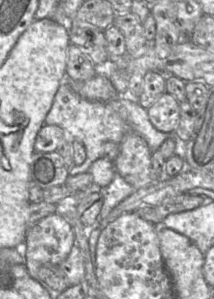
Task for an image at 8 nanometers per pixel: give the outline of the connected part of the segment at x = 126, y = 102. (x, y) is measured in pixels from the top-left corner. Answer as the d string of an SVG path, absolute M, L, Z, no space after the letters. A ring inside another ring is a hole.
M67 83L59 85L52 106L45 118L45 124L59 126L64 131L64 139L68 142L72 143L77 140L84 145L86 159L83 164L73 165L69 169L71 176L88 172L91 164L103 157L103 144L105 142L119 144L128 131L140 135L146 141L151 152L158 150L162 143L170 137L176 141L178 150L186 143L176 135L175 131L171 133L158 131L150 122L147 109L132 98L119 95L117 99L108 102L90 101L75 93Z

